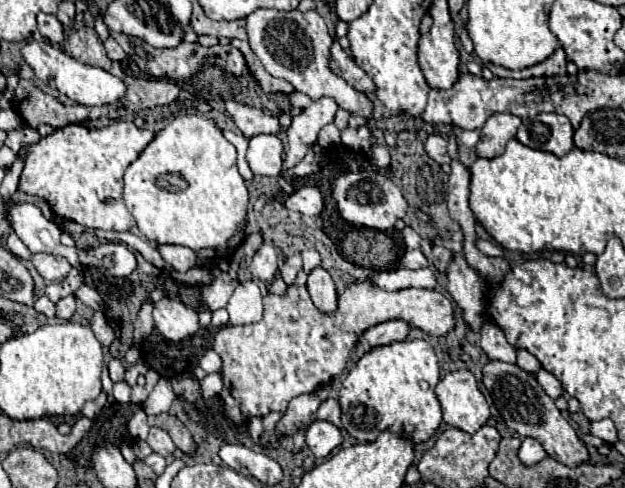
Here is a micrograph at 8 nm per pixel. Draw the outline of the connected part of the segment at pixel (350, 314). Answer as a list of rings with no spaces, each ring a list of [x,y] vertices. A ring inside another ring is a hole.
[[[354,282],[346,288],[346,292],[338,298],[338,310],[336,314],[322,314],[310,300],[310,294],[306,288],[288,286],[286,296],[274,296],[268,294],[264,298],[264,316],[258,324],[248,326],[224,326],[218,330],[214,338],[214,350],[222,356],[222,378],[224,378],[224,390],[222,400],[226,408],[226,416],[234,424],[246,424],[250,416],[266,416],[268,412],[284,412],[288,402],[304,392],[314,392],[320,384],[330,382],[334,376],[340,376],[346,370],[346,364],[350,360],[350,354],[354,350],[354,344],[358,342],[360,334],[380,322],[386,320],[404,320],[414,328],[420,328],[422,332],[430,336],[446,336],[454,324],[454,304],[450,298],[436,290],[420,290],[420,288],[406,288],[396,292],[380,290],[374,284],[368,282]]]

